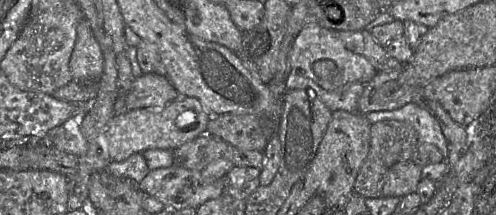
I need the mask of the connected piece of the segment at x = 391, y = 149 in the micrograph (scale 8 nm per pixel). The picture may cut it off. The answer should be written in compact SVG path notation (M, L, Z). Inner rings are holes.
M382 120L371 124L370 148L354 182L354 192L364 198L382 197L382 178L396 163L412 162L420 167L440 163L445 160L439 149L419 140L414 128L407 122Z

